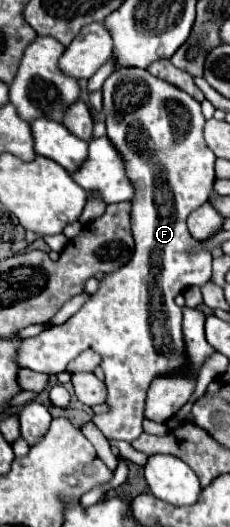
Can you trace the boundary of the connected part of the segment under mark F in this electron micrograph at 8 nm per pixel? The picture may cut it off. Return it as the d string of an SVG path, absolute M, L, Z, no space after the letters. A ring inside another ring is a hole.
M116 69L102 87L104 93L104 121L106 121L106 137L112 141L116 151L120 153L126 177L134 187L134 197L130 199L130 221L134 233L134 255L132 259L100 279L98 291L80 307L76 315L72 315L62 327L46 329L44 333L22 339L16 349L16 365L20 369L30 369L36 373L58 375L66 369L66 365L86 347L94 349L102 355L102 369L106 373L106 405L108 413L96 415L92 423L108 437L108 439L124 439L132 443L142 433L142 407L146 399L146 391L150 383L160 375L176 375L184 371L186 345L182 335L182 309L174 303L174 297L191 286L202 286L212 277L212 253L192 235L188 233L186 219L208 201L214 185L214 153L208 149L202 129L204 117L200 111L200 103L190 99L184 91L172 87L170 83L160 81L150 75L146 69ZM168 167L168 197L166 197L166 169ZM156 291L156 295L154 295Z

